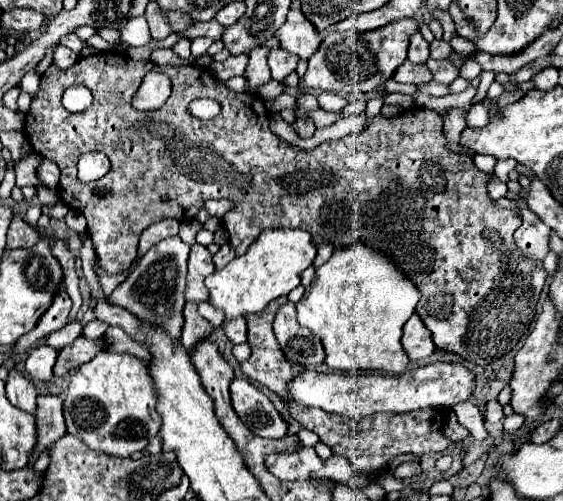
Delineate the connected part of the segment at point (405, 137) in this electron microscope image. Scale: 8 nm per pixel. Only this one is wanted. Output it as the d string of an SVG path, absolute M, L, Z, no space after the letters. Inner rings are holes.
M101 52L81 58L67 70L49 66L43 72L41 88L25 116L25 136L33 150L61 168L59 184L63 190L59 194L67 206L85 214L89 222L87 230L93 238L101 268L107 274L121 274L131 266L137 256L141 232L161 220L163 196L169 196L169 212L173 202L183 208L185 220L193 220L207 198L227 198L233 202L233 208L223 216L223 226L227 220L229 244L237 256L243 256L265 228L303 228L311 234L315 246L329 242L335 248L345 248L355 242L365 242L365 246L383 252L419 288L421 300L415 312L431 330L435 346L459 354L473 364L491 364L517 346L529 330L547 278L545 270L537 274L533 270L539 268L519 266L513 232L521 226L521 218L491 202L487 192L489 176L477 170L471 156L453 154L445 148L443 120L429 108L407 110L395 118L377 114L359 134L323 142L313 150L301 150L279 140L269 130L269 116L257 94L229 90L209 70L203 72L203 68L195 66L155 66L145 60L135 62L127 54ZM149 70L167 74L173 82L173 92L159 110L139 112L131 108L131 96ZM73 84L83 84L93 94L93 104L77 114L65 112L61 104L63 92ZM197 98L215 98L221 104L221 112L213 120L191 116L189 104ZM95 150L107 154L111 170L97 182L81 184L77 180L77 160L81 154ZM99 188L105 188L107 194L95 194Z

